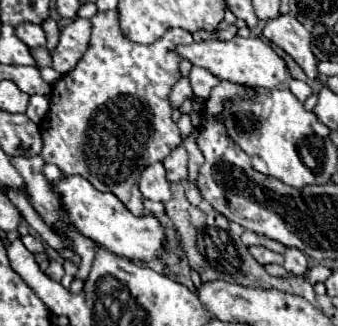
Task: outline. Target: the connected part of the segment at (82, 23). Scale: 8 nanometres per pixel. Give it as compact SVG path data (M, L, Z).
M77 17L71 25L67 25L61 31L59 45L51 53L53 69L61 75L69 73L77 65L79 57L83 57L83 53L87 51L89 39L91 39L91 21Z

